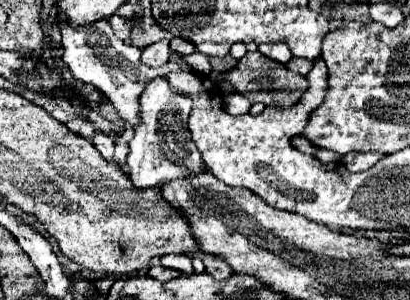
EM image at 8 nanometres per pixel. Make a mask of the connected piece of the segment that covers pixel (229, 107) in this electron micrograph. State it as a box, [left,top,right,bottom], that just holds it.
[223,93,251,115]

